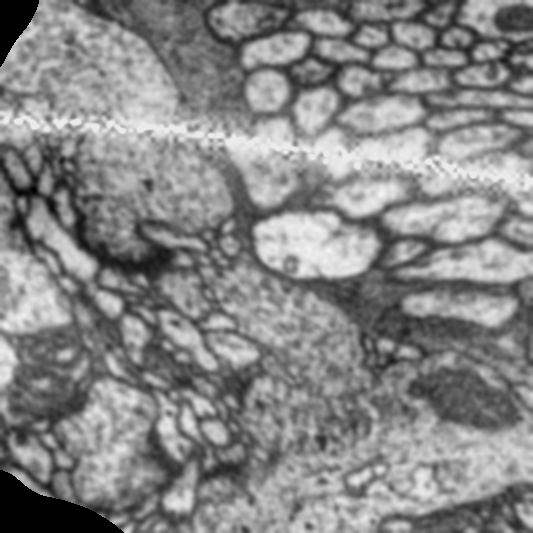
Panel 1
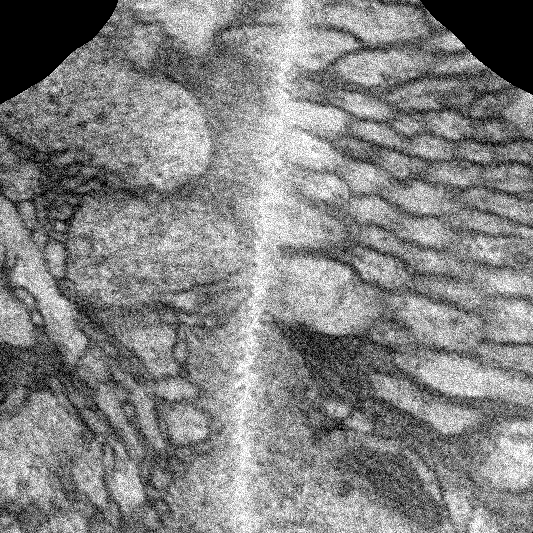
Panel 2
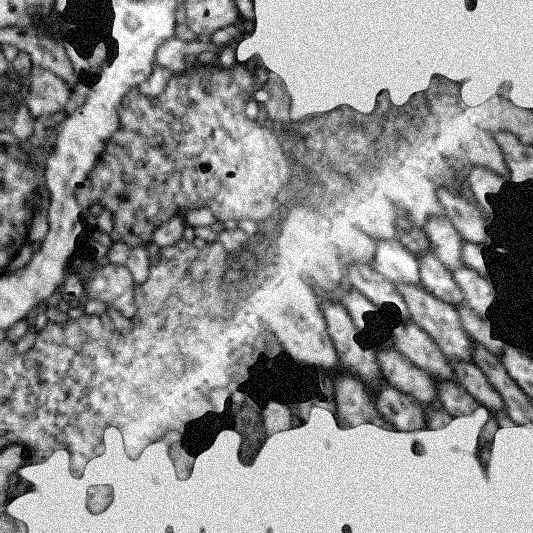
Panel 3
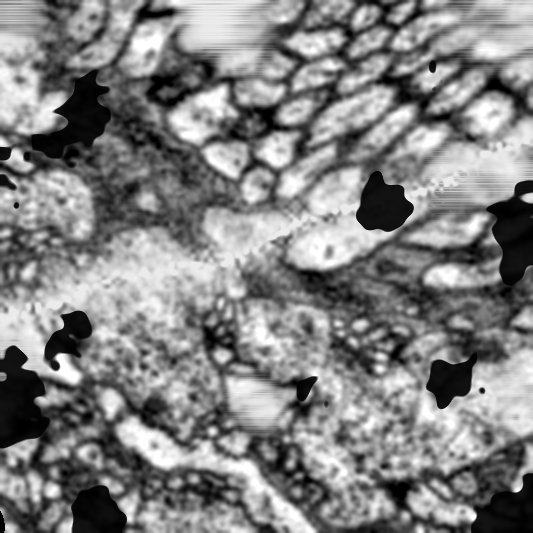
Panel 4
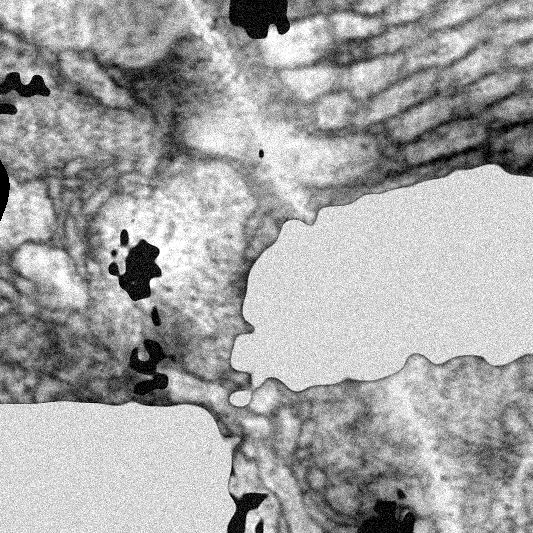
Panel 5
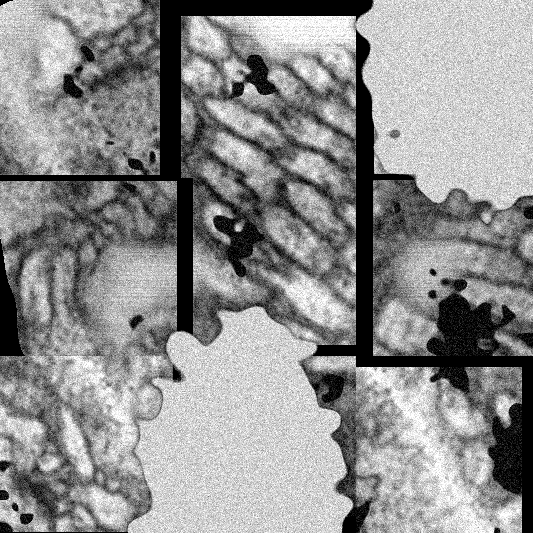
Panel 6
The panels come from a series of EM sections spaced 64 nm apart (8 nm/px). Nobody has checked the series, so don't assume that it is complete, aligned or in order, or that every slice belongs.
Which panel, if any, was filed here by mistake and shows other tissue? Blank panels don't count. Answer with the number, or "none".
none

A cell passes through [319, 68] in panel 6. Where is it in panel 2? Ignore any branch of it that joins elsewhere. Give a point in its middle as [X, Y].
[426, 148]

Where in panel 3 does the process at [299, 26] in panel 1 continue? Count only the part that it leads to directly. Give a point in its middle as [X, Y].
[465, 216]

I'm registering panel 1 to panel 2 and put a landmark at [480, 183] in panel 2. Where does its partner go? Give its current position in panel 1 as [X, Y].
[469, 84]

